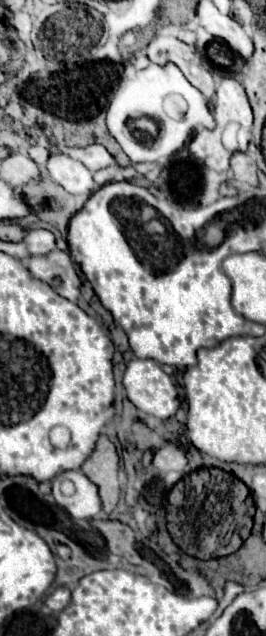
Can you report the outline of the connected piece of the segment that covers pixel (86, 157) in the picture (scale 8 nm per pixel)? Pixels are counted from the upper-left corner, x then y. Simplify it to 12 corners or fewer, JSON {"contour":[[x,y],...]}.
{"contour":[[102,144],[64,148],[92,172],[114,164]]}

